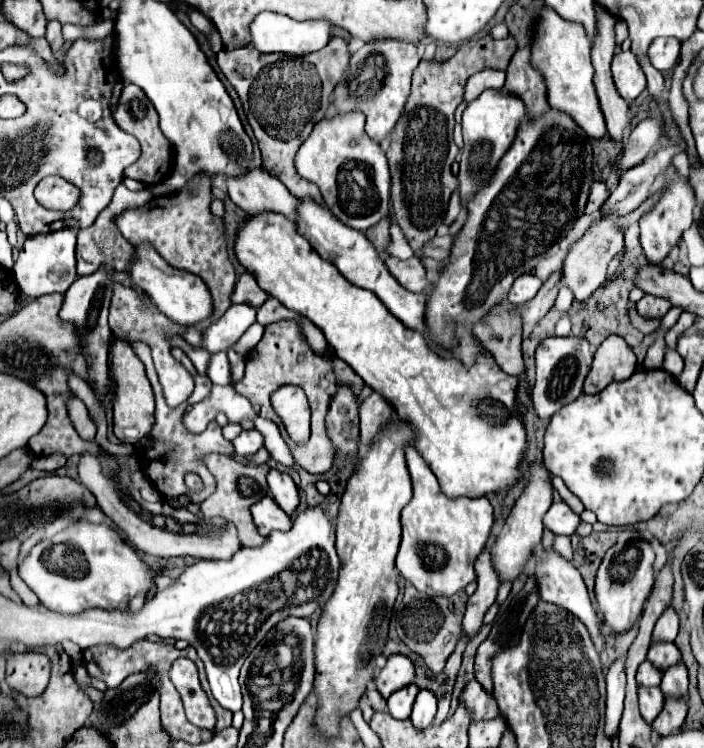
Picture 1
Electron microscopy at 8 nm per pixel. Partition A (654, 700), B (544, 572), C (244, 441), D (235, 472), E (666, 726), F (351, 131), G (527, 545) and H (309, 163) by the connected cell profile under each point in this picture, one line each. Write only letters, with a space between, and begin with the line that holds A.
A
B
C
D
E
F H
G

